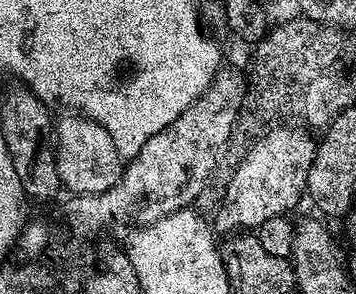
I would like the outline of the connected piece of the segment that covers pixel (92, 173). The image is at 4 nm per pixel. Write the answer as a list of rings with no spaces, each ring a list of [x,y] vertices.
[[[68,114],[61,124],[59,121],[54,128],[54,147],[60,182],[65,189],[69,188],[69,193],[97,196],[109,192],[124,173],[125,161],[114,146],[114,138],[106,134],[101,124],[87,116]]]

